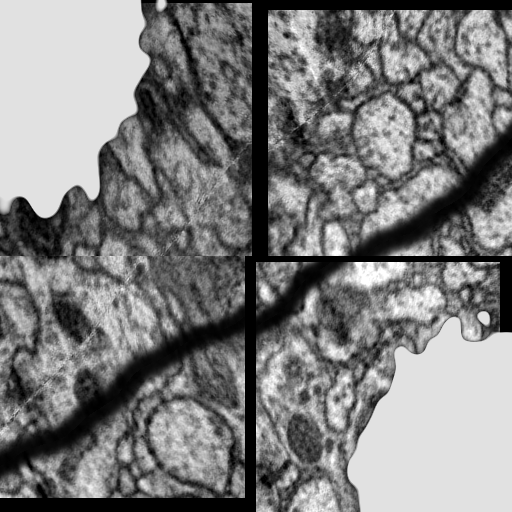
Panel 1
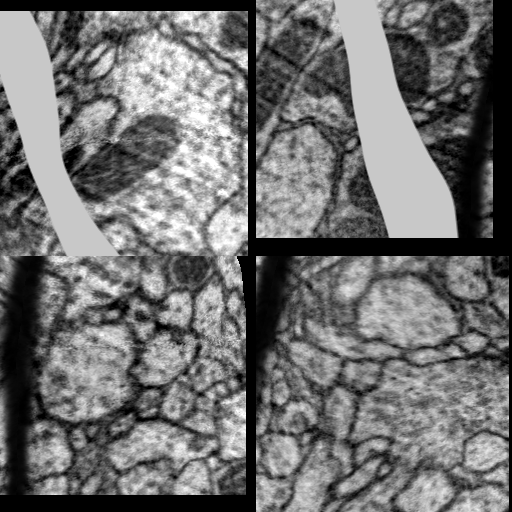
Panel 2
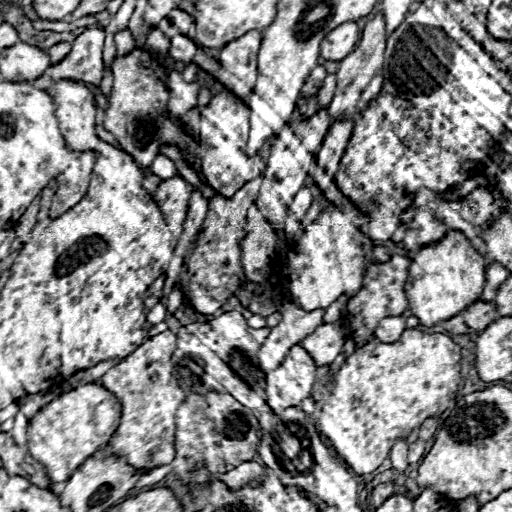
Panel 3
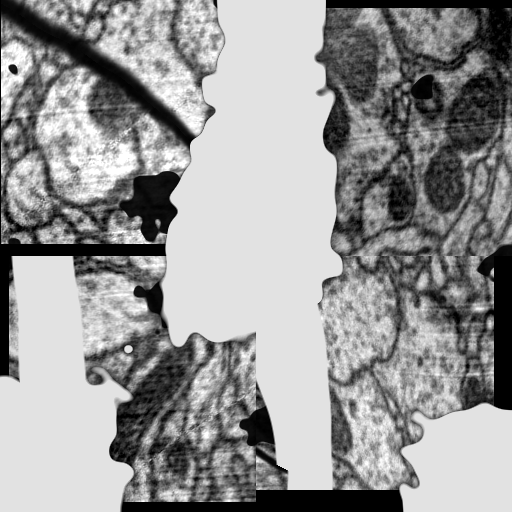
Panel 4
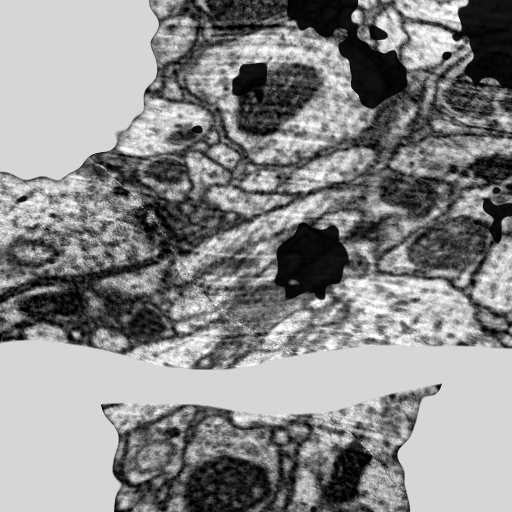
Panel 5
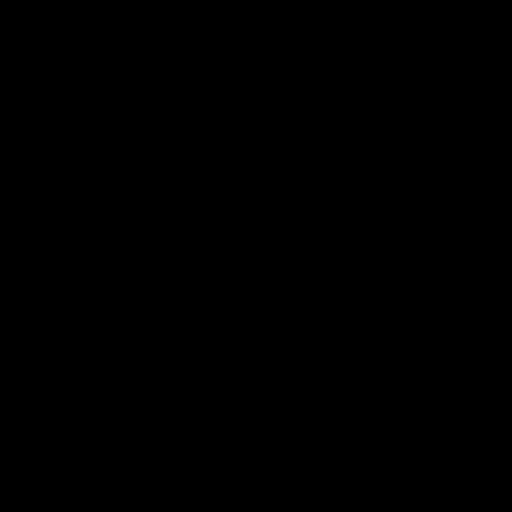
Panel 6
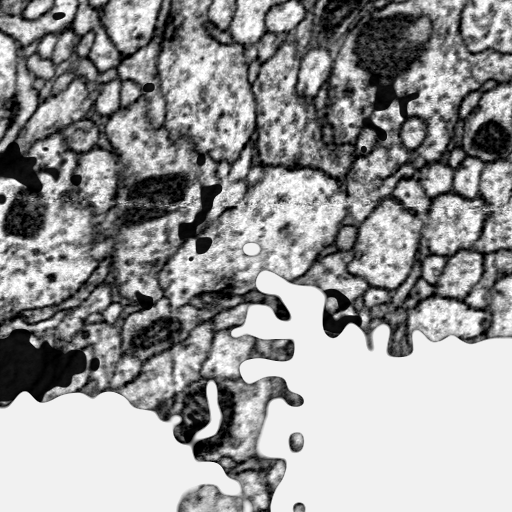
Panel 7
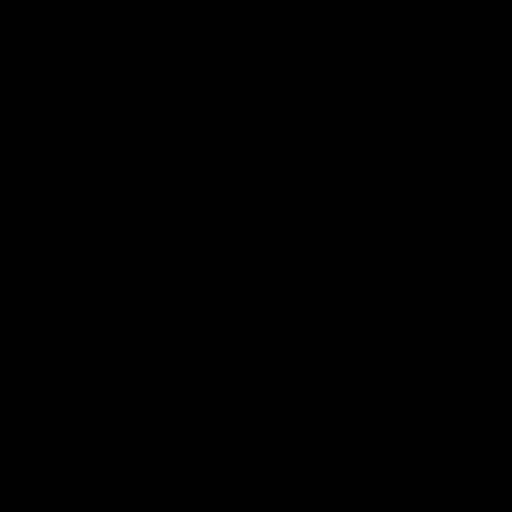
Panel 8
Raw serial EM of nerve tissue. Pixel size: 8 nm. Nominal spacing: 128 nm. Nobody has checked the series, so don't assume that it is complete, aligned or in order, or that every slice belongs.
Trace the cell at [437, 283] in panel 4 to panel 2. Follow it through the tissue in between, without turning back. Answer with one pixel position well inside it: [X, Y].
[76, 60]

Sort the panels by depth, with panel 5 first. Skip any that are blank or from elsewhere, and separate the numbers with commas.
5, 1, 3, 7, 2, 4

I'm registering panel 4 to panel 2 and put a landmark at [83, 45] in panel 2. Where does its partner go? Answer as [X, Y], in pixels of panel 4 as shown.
[425, 314]

